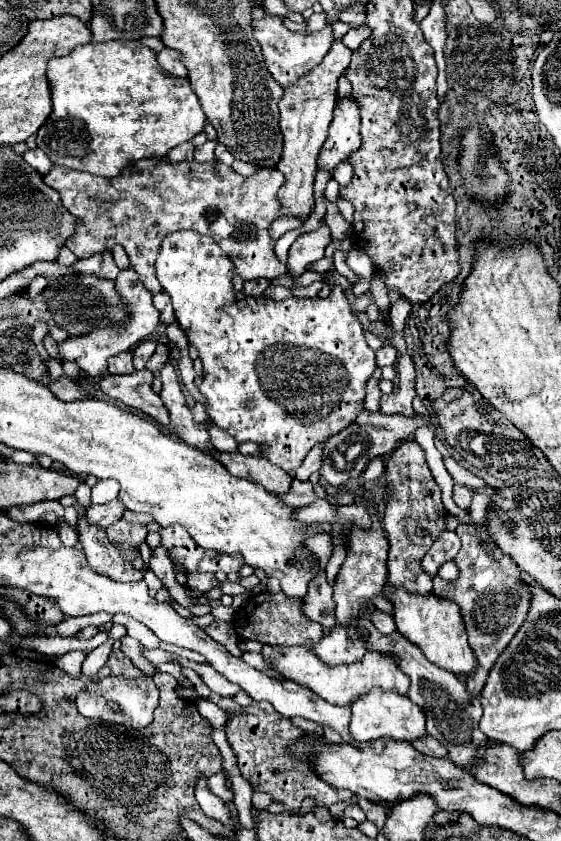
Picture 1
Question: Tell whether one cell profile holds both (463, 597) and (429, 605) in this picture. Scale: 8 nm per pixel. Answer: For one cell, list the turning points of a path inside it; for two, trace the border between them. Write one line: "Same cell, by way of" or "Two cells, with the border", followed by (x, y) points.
Two cells, with the border (432, 593), (437, 598), (454, 602), (459, 606), (468, 634), (469, 644), (478, 660), (478, 666), (474, 671), (473, 677)

